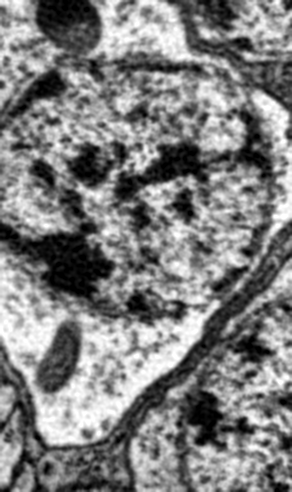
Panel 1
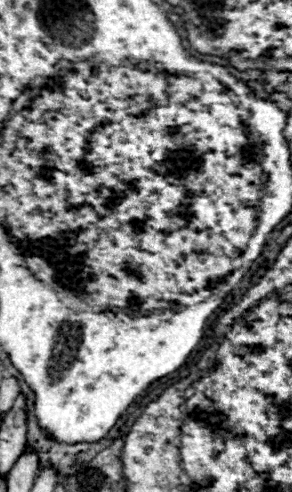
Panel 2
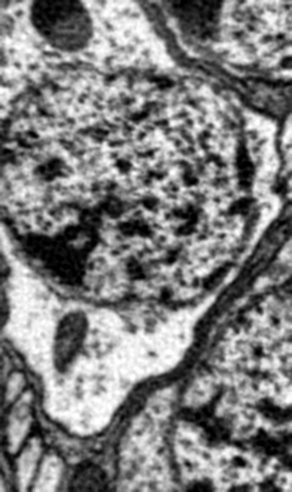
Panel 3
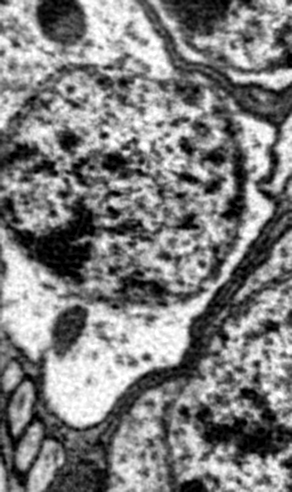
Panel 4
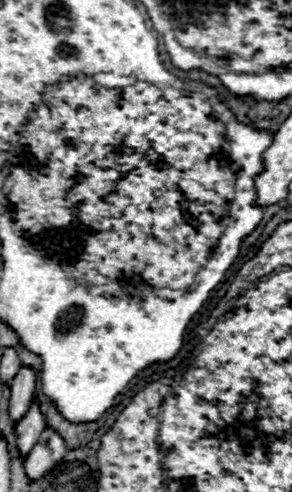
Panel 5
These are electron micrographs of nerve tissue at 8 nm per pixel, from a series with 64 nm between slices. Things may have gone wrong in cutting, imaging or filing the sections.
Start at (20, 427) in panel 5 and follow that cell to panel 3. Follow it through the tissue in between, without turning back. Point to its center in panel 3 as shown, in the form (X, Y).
(26, 465)

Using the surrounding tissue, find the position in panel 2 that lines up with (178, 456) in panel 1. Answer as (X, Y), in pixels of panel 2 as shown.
(183, 456)

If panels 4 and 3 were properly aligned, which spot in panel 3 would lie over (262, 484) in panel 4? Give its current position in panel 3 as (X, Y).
(263, 487)

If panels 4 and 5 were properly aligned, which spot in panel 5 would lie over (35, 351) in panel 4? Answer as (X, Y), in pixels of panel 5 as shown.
(31, 348)

